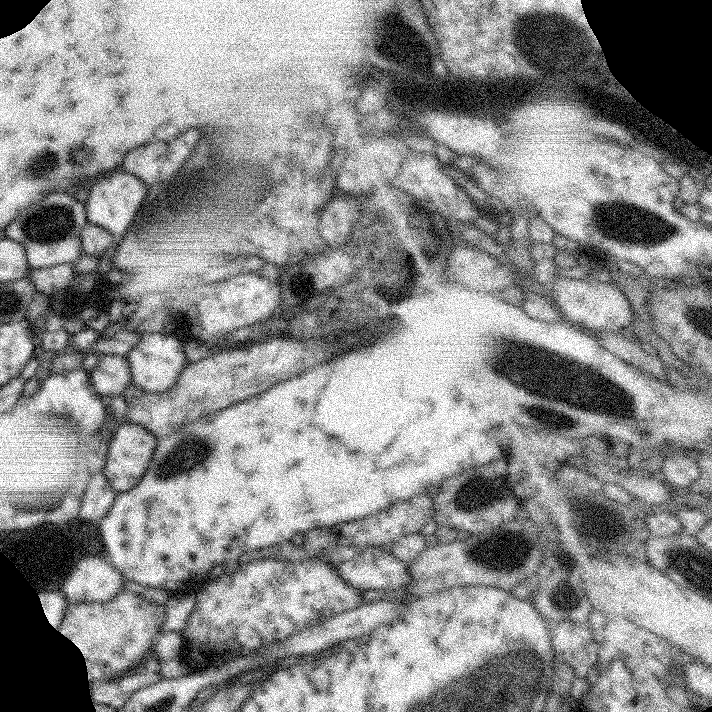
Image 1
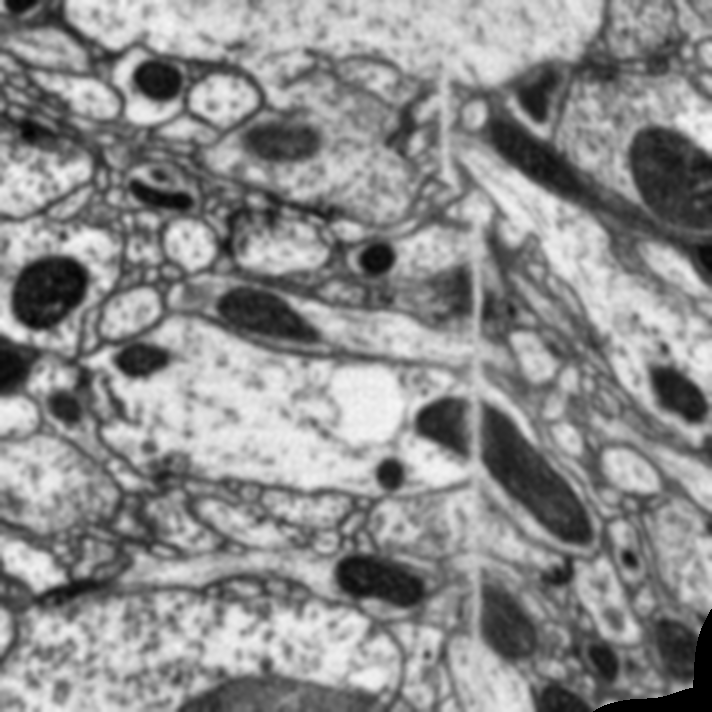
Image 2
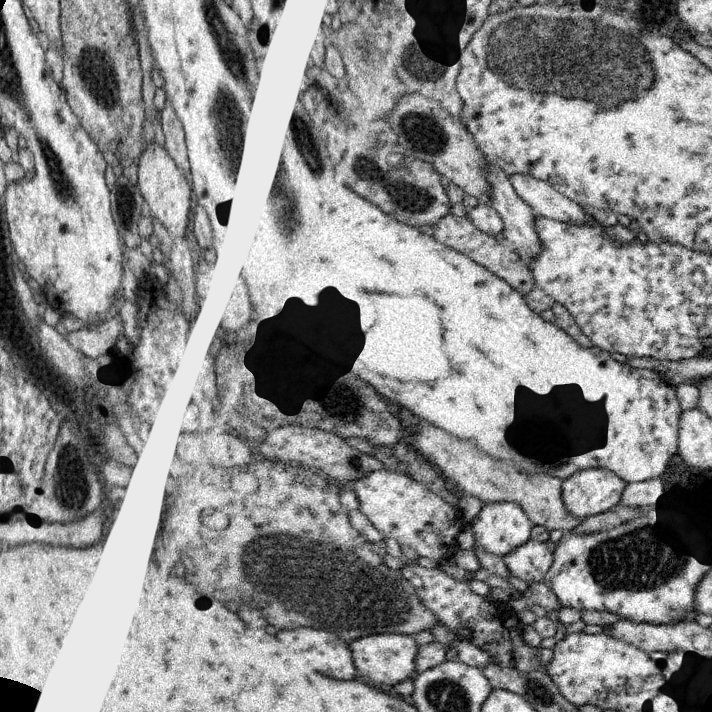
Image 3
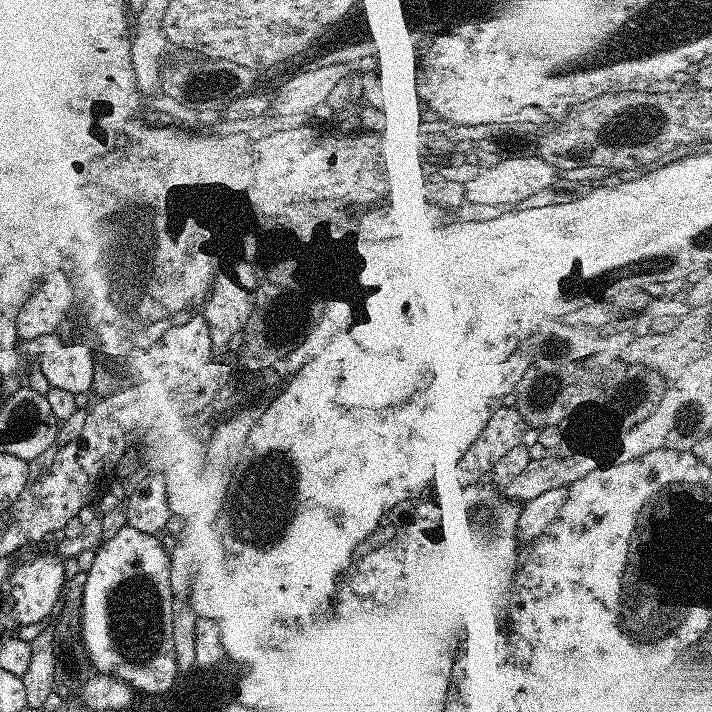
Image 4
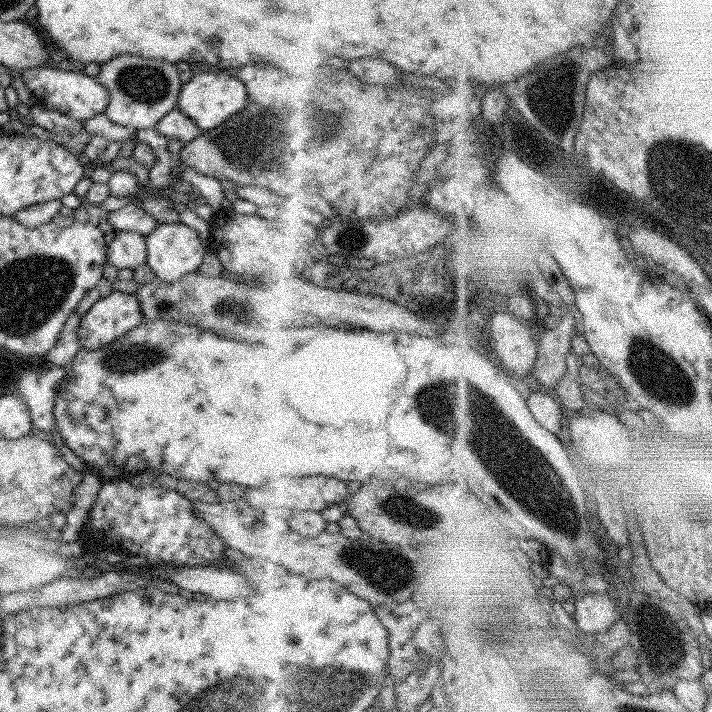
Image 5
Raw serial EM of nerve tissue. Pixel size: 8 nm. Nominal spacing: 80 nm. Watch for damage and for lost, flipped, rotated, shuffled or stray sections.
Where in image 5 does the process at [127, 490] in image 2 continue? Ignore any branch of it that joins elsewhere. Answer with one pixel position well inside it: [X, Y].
[37, 388]

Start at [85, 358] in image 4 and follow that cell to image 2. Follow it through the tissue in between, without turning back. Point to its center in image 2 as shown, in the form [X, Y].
[222, 99]

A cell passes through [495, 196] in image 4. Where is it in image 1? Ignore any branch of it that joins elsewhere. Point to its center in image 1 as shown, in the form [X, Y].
[598, 307]

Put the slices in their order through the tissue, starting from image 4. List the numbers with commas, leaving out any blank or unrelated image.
4, 3, 1, 5, 2

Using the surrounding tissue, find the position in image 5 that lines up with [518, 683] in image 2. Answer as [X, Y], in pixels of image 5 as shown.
[503, 663]

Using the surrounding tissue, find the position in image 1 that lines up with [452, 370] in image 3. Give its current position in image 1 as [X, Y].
[318, 421]

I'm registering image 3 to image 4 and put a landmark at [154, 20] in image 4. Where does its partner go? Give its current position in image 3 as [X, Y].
[12, 533]

